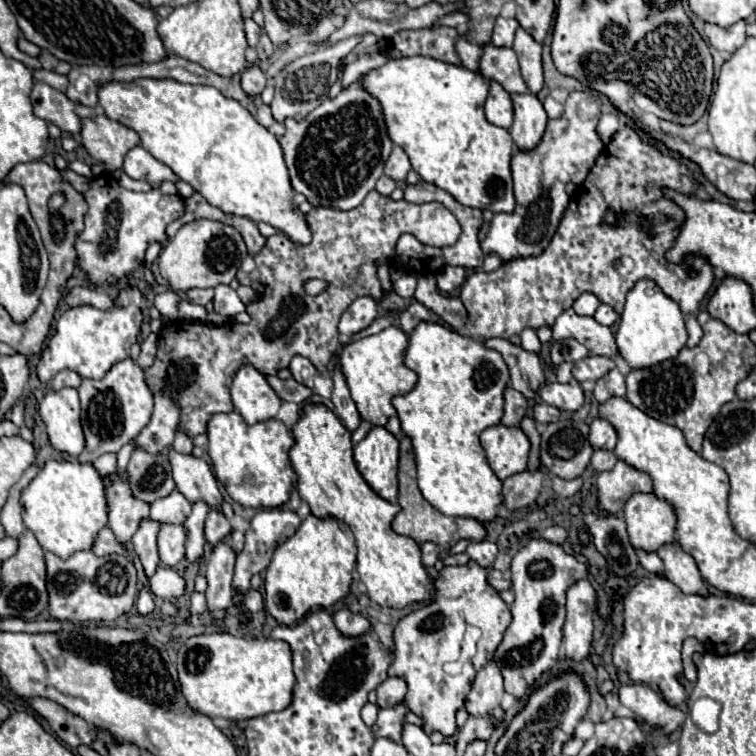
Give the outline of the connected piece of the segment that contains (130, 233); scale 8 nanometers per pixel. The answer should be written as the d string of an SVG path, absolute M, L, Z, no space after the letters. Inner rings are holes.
M109 173L93 177L89 191L83 197L89 211L75 249L79 255L79 267L95 285L115 283L123 275L135 271L143 263L147 247L155 241L167 241L165 227L185 213L185 203L179 195L163 195L159 187L147 193L129 191L123 189Z

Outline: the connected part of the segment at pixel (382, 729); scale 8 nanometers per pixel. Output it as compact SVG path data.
M405 701L397 703L389 709L381 709L377 723L371 727L373 735L375 737L389 737L389 739L401 743L401 733L403 733L407 713L409 713L409 707L405 705Z

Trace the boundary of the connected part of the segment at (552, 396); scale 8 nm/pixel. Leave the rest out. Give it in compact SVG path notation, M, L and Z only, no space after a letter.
M545 383L539 395L547 405L555 405L557 409L565 411L577 411L585 403L585 395L579 383Z

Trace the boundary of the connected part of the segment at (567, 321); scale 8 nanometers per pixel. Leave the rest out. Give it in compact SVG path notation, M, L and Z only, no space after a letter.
M573 309L561 313L553 325L553 339L567 339L573 337L583 343L591 355L607 355L617 357L619 349L615 345L613 331L593 317L581 317Z

